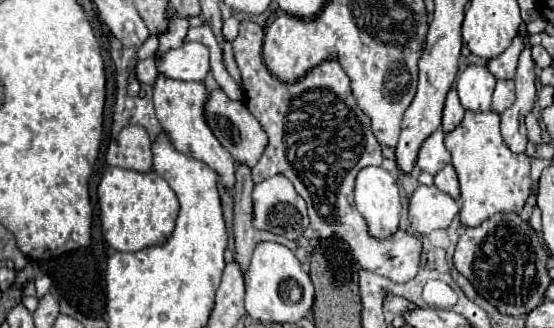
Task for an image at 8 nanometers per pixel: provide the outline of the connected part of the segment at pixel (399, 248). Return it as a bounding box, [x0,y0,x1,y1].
[233,20,421,282]

